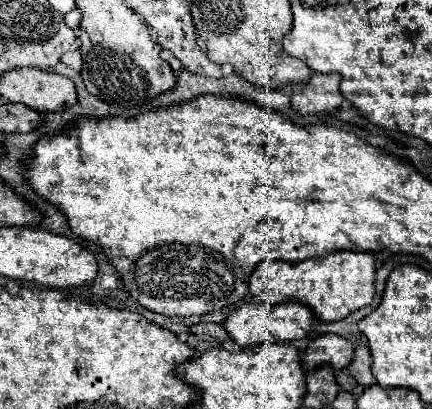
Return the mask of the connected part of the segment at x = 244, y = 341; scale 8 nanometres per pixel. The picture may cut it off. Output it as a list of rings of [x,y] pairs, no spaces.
[[[247,303],[231,311],[231,315],[225,321],[225,331],[241,347],[261,345],[261,343],[279,343],[279,341],[293,341],[293,339],[307,337],[311,331],[313,319],[315,319],[313,311],[301,303],[281,303],[275,307],[265,303]]]

